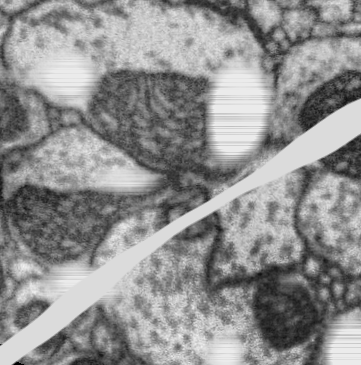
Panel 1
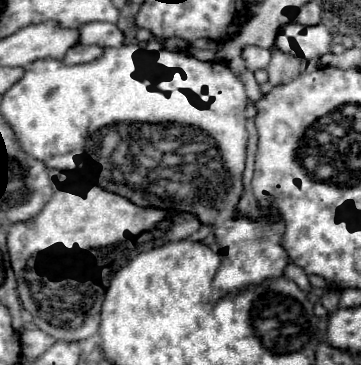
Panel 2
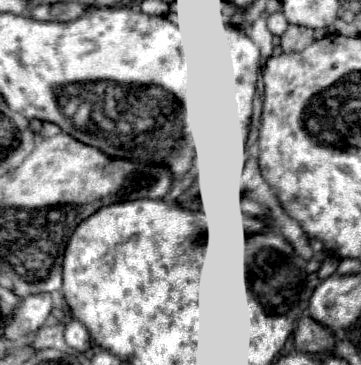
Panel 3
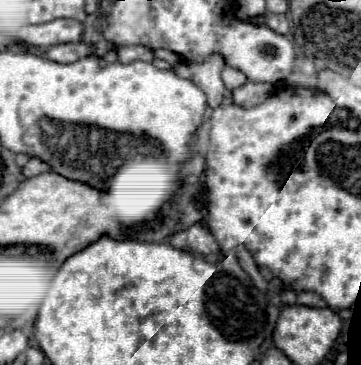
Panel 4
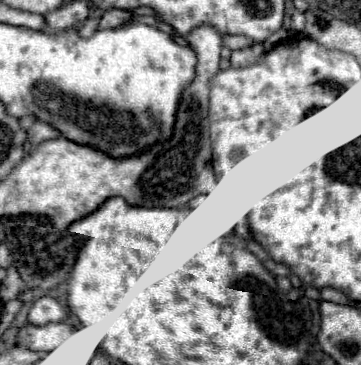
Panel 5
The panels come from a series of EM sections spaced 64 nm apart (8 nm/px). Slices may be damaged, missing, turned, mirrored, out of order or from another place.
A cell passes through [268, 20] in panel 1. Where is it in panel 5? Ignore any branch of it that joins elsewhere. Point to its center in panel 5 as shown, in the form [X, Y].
[234, 42]

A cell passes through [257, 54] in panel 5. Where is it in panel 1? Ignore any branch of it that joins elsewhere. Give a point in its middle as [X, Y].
[298, 22]

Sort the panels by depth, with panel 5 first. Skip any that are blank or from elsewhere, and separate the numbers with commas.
5, 4, 3, 2, 1

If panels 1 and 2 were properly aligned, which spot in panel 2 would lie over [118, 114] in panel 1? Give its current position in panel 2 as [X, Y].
[111, 167]

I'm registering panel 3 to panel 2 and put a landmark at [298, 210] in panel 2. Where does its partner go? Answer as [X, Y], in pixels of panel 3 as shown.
[304, 175]

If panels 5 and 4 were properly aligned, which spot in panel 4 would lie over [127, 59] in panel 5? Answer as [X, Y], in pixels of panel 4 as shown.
[131, 98]

